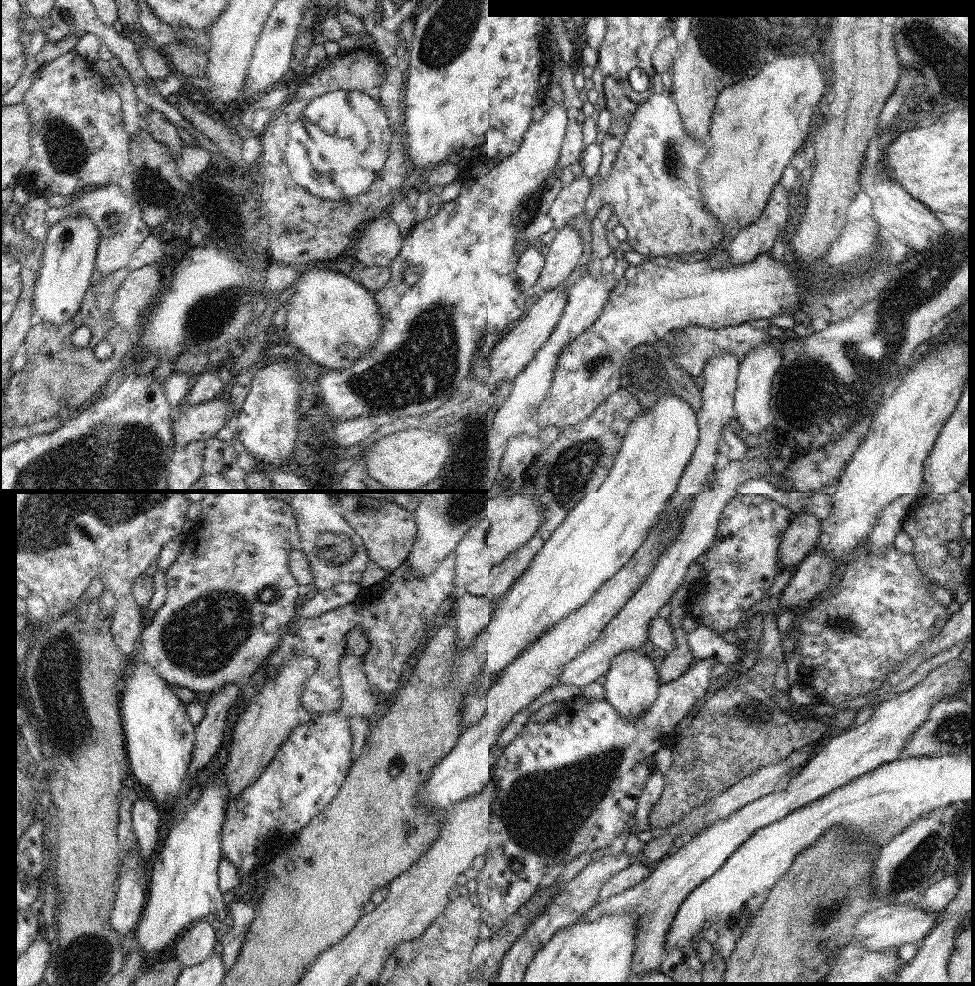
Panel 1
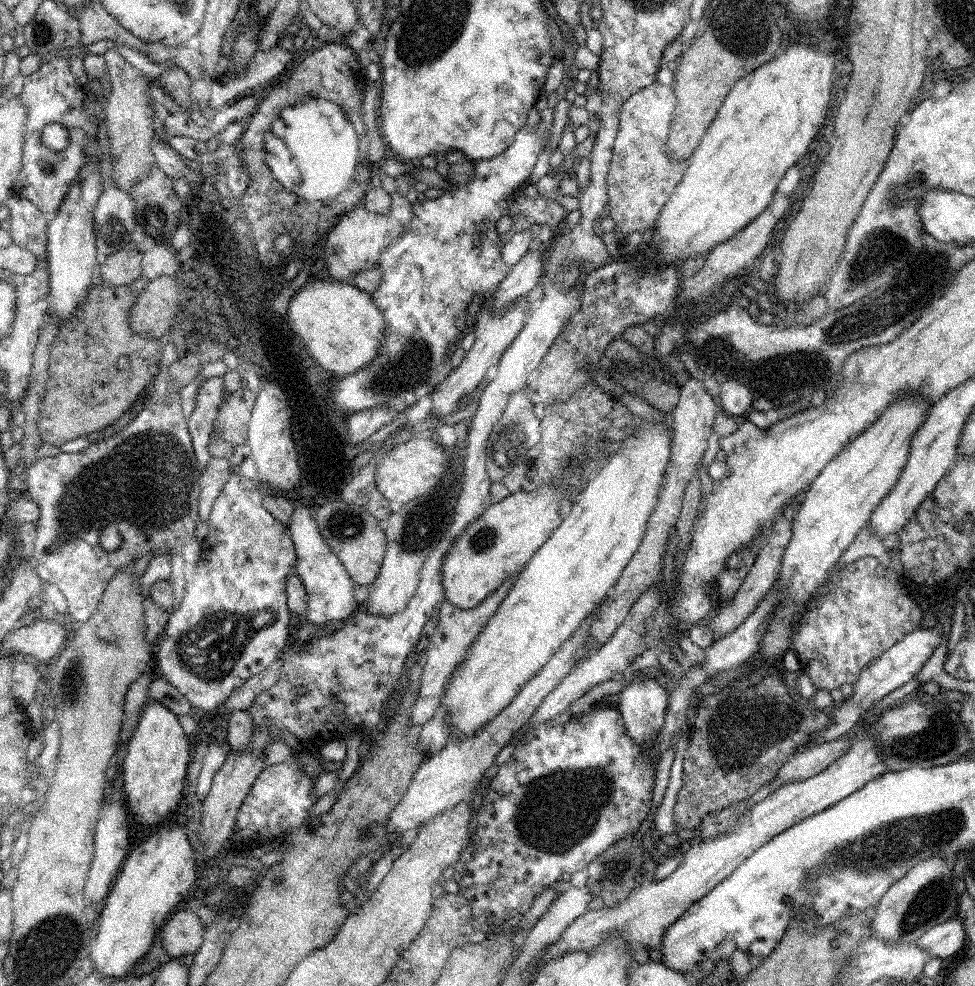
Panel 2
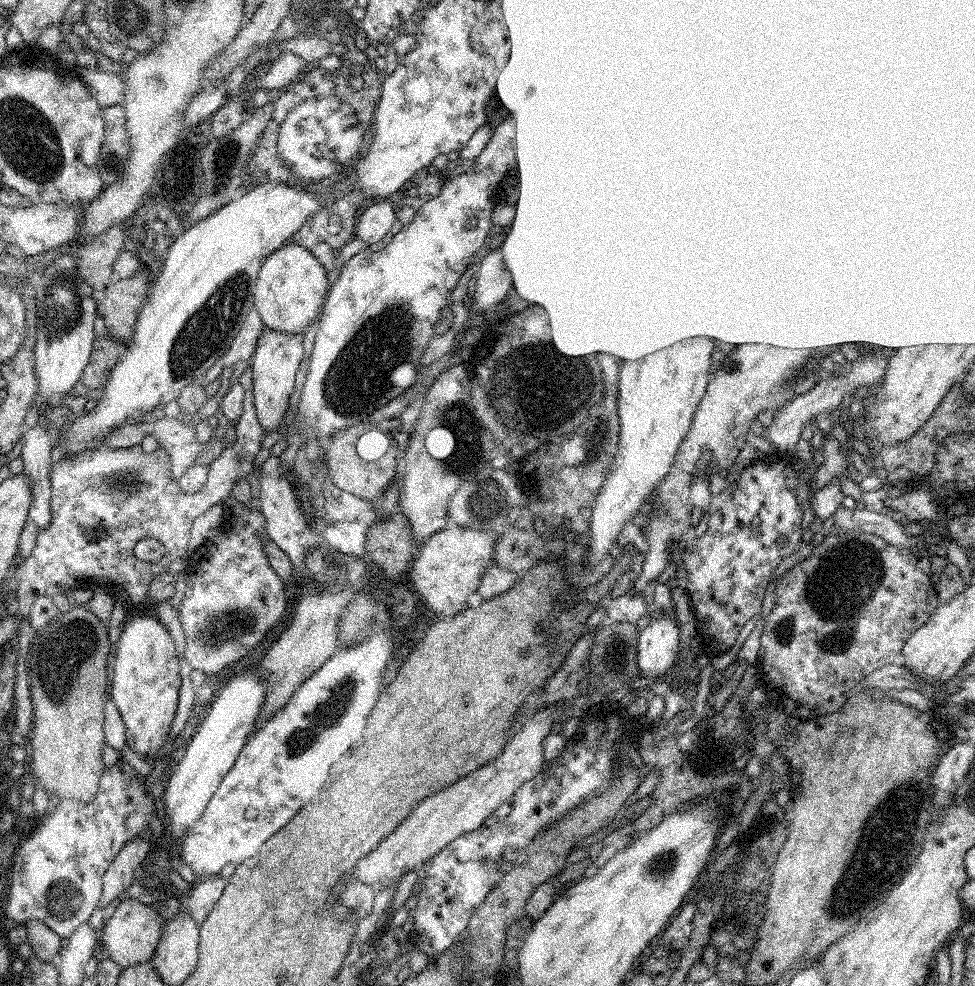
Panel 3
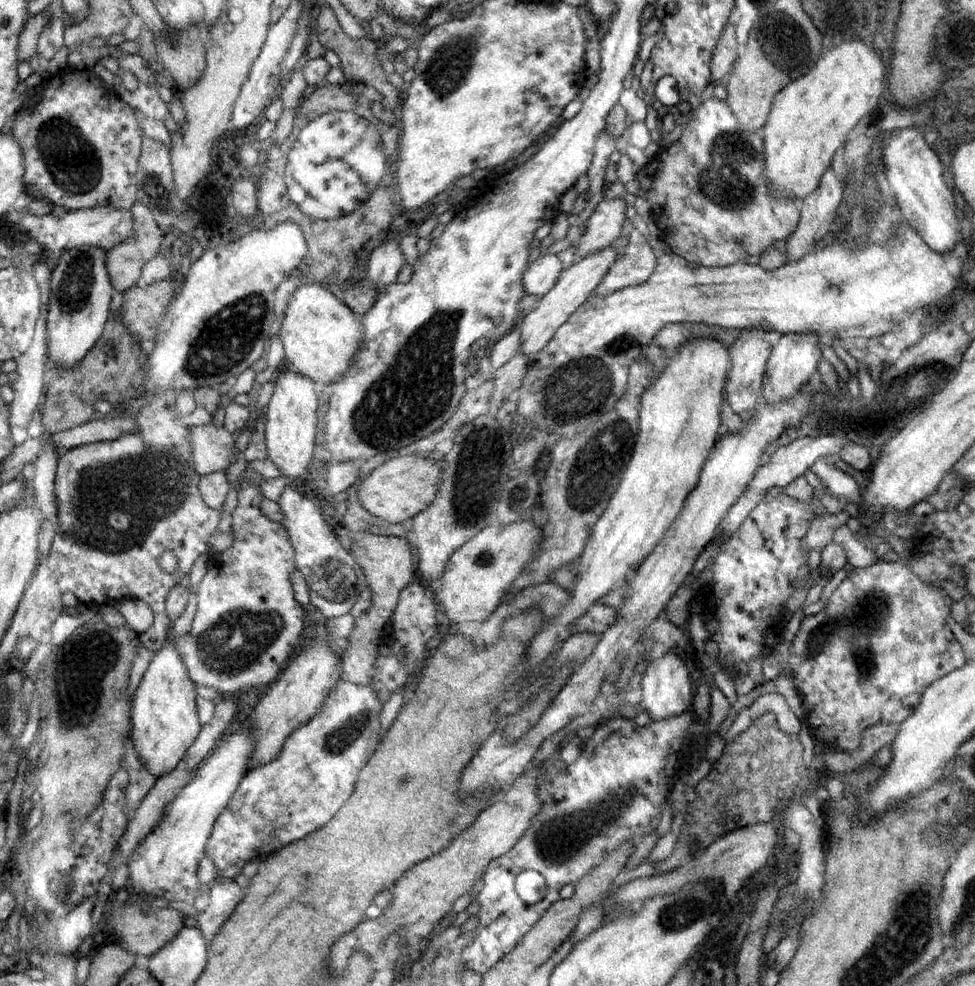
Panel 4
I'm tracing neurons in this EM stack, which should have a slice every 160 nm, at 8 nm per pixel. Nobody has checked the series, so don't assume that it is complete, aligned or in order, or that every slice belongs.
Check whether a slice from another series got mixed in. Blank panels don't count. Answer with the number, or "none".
none

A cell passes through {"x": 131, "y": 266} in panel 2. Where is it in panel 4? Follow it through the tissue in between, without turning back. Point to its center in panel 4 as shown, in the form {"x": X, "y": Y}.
{"x": 125, "y": 261}

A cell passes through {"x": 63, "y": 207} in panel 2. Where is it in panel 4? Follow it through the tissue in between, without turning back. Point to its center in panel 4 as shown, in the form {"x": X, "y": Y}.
{"x": 80, "y": 302}

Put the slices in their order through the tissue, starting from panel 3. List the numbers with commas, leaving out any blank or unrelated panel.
3, 4, 1, 2

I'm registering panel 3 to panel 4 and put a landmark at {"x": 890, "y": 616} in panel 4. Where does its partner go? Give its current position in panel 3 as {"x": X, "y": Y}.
{"x": 868, "y": 584}

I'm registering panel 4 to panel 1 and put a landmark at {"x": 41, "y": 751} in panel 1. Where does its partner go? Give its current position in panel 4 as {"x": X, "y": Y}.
{"x": 48, "y": 736}

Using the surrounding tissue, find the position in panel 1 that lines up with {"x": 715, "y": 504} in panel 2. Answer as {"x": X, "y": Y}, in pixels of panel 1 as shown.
{"x": 726, "y": 507}

